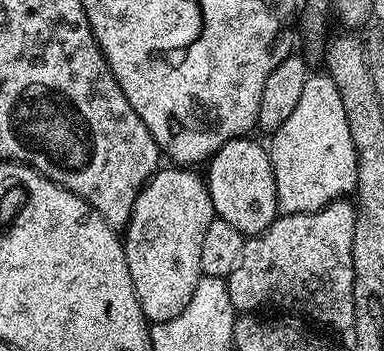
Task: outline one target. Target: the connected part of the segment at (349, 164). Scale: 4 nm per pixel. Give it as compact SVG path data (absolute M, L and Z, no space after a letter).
M326 73L309 74L302 89L301 100L291 111L291 116L270 135L270 154L274 181L276 182L276 210L280 215L297 215L320 211L326 205L351 196L356 190L356 150L350 138L350 125L346 121L346 109L342 105L337 85Z

